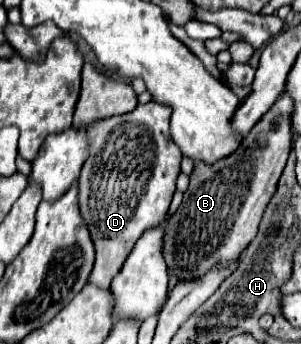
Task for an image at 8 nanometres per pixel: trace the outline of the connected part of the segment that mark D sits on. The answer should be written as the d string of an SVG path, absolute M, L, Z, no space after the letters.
M150 101L146 105L138 105L130 113L106 117L88 125L90 157L84 163L78 179L80 211L92 233L92 241L96 247L96 263L88 283L100 285L104 289L110 287L112 279L122 269L122 263L126 261L128 253L132 251L140 235L146 229L158 227L166 217L172 195L176 191L176 177L180 175L180 161L182 161L182 153L176 147L176 143L172 143L168 131L170 115L172 115L172 107L164 107L162 103Z

